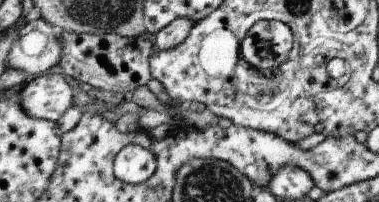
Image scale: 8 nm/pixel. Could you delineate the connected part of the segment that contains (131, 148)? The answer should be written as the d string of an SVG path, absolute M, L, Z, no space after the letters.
M132 143L116 155L114 173L117 179L128 185L140 185L150 181L158 169L158 159L150 149Z

